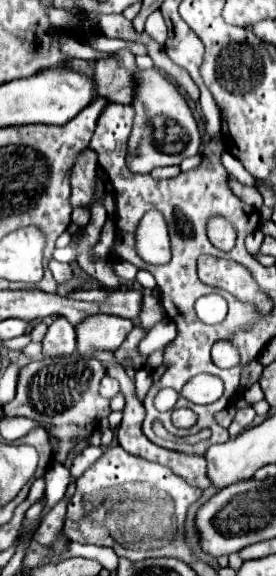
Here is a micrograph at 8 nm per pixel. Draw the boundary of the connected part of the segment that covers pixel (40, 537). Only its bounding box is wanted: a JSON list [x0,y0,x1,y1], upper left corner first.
[34,494,70,544]

